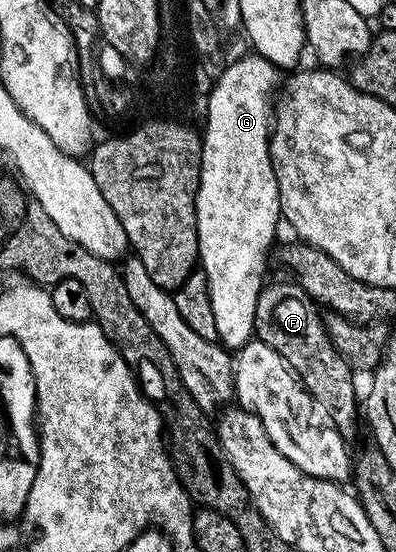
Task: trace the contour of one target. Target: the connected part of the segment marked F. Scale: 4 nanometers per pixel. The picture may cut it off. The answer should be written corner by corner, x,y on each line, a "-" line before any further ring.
294,282
275,283
272,295
260,294
255,310
255,335
264,342
289,366
313,398
333,417
333,425
343,434
344,440
351,441
355,426
361,423
361,399
355,396
353,368
333,349
326,329
323,328
321,311
312,300
296,293

